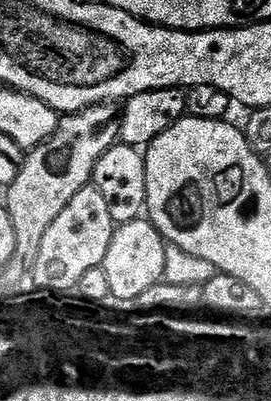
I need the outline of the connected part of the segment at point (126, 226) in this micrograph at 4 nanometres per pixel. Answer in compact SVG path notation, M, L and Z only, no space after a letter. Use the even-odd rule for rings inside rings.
M140 216L120 222L113 232L113 240L109 240L109 252L105 252L103 271L109 280L111 298L114 301L130 304L137 300L149 288L153 288L165 276L165 252L169 243L161 236L161 232L150 220Z

